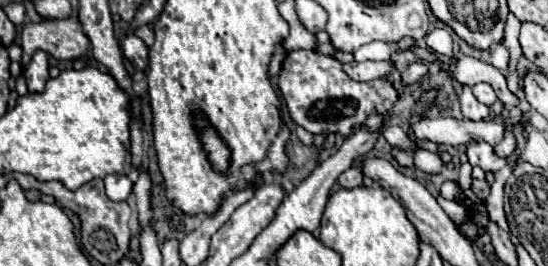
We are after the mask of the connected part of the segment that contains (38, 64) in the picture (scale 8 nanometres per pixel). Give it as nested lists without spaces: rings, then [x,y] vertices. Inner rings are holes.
[[[44,50],[34,52],[30,64],[26,66],[26,84],[30,92],[42,92],[44,84],[48,82],[48,54]]]

